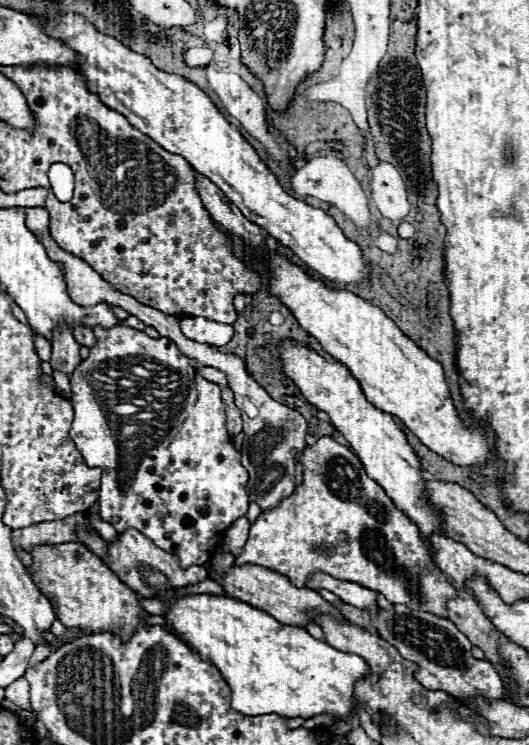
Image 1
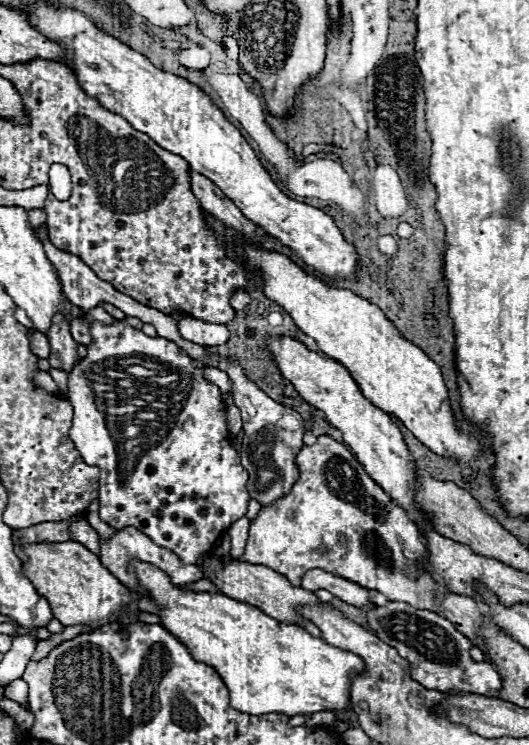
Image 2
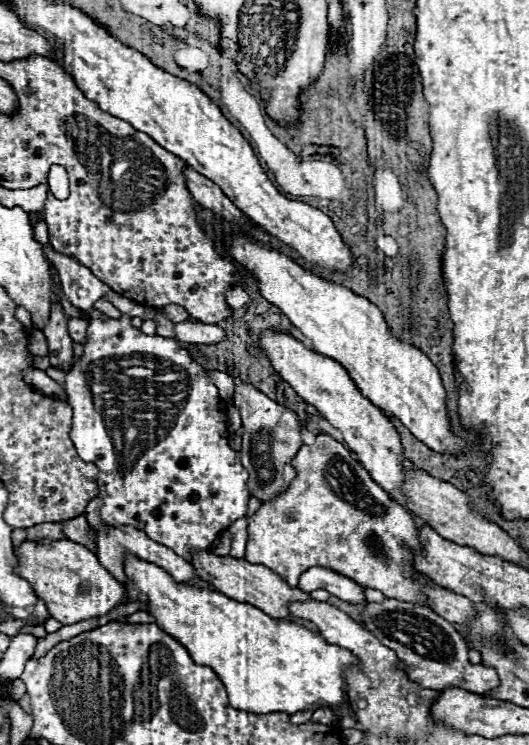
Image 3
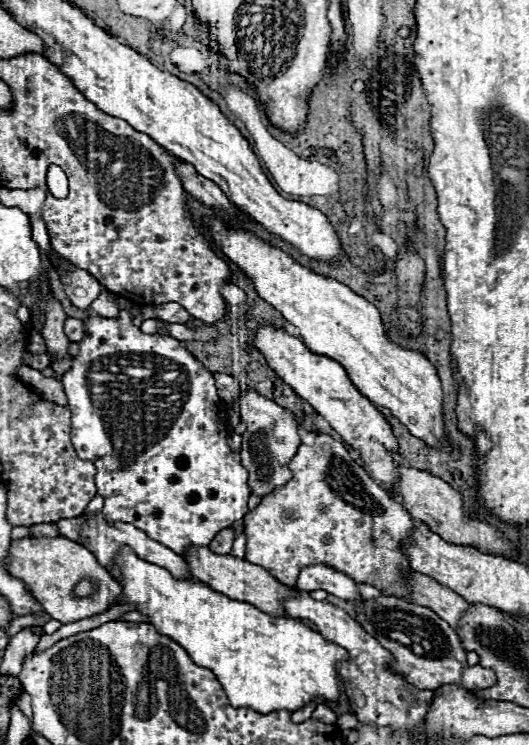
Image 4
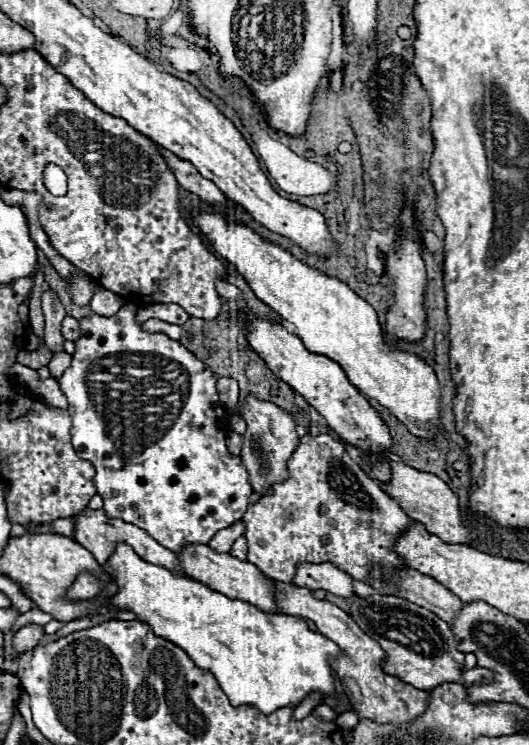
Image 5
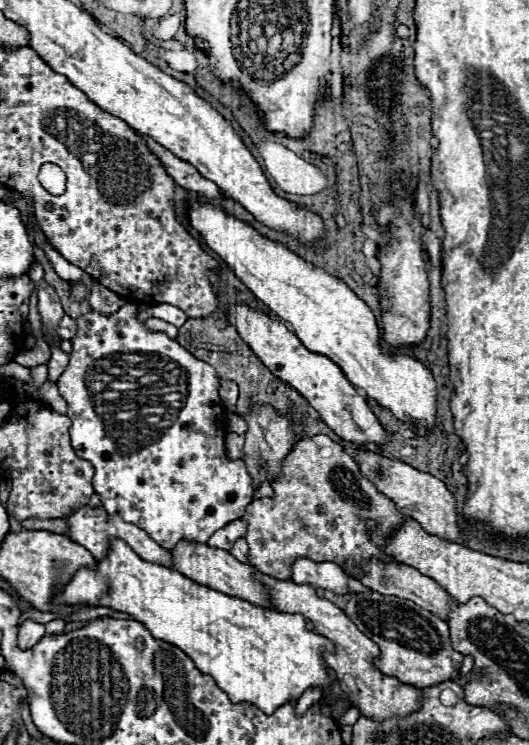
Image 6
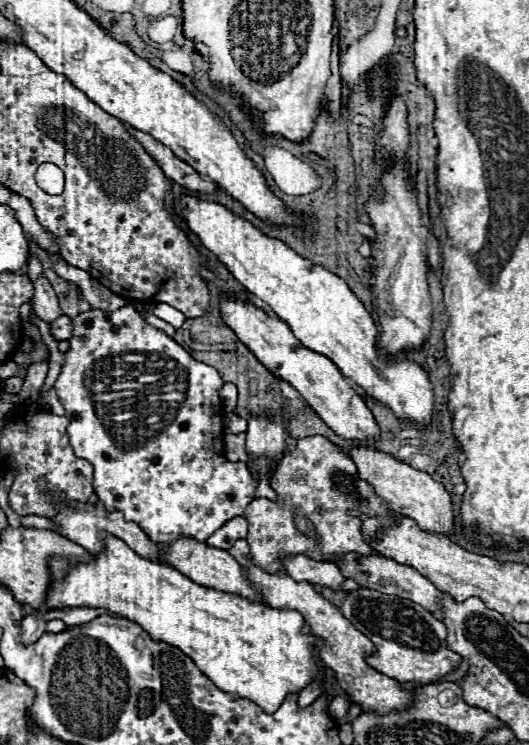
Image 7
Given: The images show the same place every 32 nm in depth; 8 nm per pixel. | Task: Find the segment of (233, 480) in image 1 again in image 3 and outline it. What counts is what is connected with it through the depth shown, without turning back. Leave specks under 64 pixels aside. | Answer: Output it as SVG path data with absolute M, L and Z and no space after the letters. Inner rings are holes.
M122 314L122 318L110 318L110 320L100 320L100 318L92 318L88 320L88 330L86 330L86 344L82 344L84 354L78 356L72 364L72 368L66 372L66 394L68 394L68 404L72 406L72 430L70 430L70 438L78 450L78 456L84 462L92 462L98 466L100 474L96 478L98 484L98 494L104 500L104 506L100 510L100 518L106 520L108 526L122 526L122 524L130 524L142 532L146 532L154 542L158 544L166 544L166 548L172 548L174 552L178 552L178 556L182 556L184 560L192 558L192 552L198 550L206 550L210 548L210 544L214 542L214 538L226 530L232 522L236 522L238 518L246 516L248 510L248 472L242 468L240 464L240 454L234 452L228 446L228 426L226 426L226 406L222 402L222 398L218 396L218 388L214 386L214 382L210 380L208 372L174 340L174 338L164 338L164 336L148 336L144 332L140 332L138 328L134 328L130 324L130 316ZM122 358L136 358L136 366L144 366L144 368L152 368L156 374L152 374L150 378L134 378L128 376L126 372L122 372L120 360Z

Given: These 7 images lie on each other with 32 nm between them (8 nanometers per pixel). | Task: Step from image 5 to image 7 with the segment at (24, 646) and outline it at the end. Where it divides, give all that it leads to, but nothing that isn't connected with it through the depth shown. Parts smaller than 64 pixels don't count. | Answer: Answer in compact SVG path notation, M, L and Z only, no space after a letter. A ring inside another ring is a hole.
M102 532L104 548L100 554L90 554L90 558L82 564L72 566L70 560L62 560L62 556L54 556L50 560L50 572L54 572L54 584L50 584L50 596L42 602L42 606L34 612L24 616L22 620L22 644L32 644L38 640L46 630L44 614L56 608L104 608L112 614L128 618L136 622L150 634L152 640L172 644L180 648L186 656L194 660L194 664L224 692L230 692L236 698L246 698L258 704L264 712L276 712L278 706L284 702L286 694L300 692L314 680L324 680L318 668L318 650L316 638L310 634L302 634L304 620L298 612L288 608L270 608L260 602L242 598L238 594L220 592L202 584L192 582L176 568L160 562L150 562L138 556L132 548L128 548L122 540Z

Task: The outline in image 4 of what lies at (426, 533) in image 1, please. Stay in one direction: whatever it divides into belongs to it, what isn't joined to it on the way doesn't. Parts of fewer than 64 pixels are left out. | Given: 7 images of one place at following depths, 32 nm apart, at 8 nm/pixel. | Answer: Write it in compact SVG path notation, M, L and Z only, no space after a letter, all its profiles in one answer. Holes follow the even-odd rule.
M260 324L252 338L254 348L268 360L268 366L294 388L298 396L302 396L318 414L322 414L330 426L342 436L342 440L360 452L370 476L380 482L382 488L390 490L396 482L396 456L398 456L398 442L392 434L390 424L384 416L364 398L352 380L348 378L346 370L332 358L320 356L310 352L300 338L288 334L284 328L276 328L272 324Z

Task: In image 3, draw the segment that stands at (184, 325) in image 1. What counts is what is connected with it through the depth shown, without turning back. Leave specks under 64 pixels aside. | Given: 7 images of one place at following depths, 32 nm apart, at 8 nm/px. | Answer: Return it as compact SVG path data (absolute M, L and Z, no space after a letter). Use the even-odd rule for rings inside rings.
M178 322L174 324L174 336L180 342L190 344L216 344L224 340L224 330L216 324L202 324L202 322Z

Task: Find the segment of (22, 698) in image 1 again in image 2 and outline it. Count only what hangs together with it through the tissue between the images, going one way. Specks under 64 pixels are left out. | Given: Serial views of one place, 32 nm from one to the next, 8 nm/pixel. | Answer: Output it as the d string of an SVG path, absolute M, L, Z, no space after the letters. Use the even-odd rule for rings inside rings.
M22 678L10 682L10 684L6 686L6 698L14 700L14 702L18 702L18 704L24 704L26 698L28 698L28 684L26 684Z

